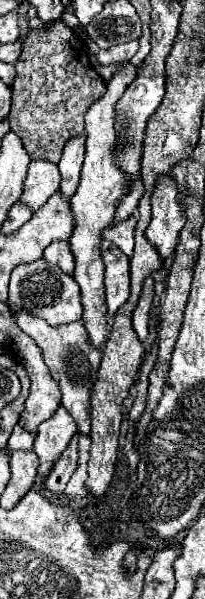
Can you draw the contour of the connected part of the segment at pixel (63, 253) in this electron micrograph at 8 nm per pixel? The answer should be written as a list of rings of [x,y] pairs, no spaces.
[[[51,242],[49,248],[45,250],[43,258],[55,266],[59,266],[63,272],[67,274],[73,274],[73,268],[75,268],[75,260],[73,260],[73,254],[71,254],[71,248],[67,242]]]

